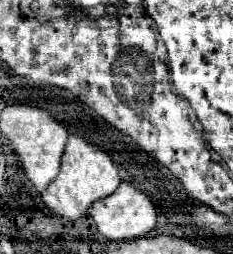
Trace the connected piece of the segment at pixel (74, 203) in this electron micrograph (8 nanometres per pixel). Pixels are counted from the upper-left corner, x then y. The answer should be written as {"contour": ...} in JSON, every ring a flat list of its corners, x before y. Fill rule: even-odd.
{"contour":[[69,137,63,159,61,159,61,171,49,183,45,193,41,193,41,199,49,207,49,211,53,211,55,215,59,215,67,221,77,221,83,215,87,215,89,207,95,201,115,193,119,183,121,183,121,179,119,179,117,167,103,149,87,143,81,137]]}

